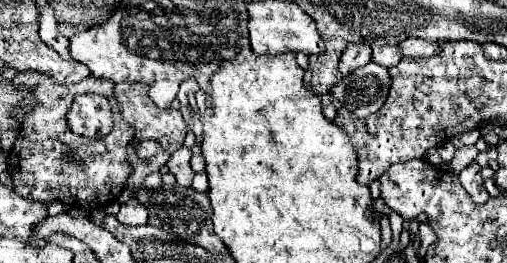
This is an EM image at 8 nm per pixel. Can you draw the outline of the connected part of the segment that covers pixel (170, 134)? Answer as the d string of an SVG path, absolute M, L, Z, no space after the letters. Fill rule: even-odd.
M120 82L114 88L114 98L120 106L122 118L136 130L136 138L138 140L144 140L144 138L158 140L162 144L162 148L170 154L170 152L174 152L176 148L180 148L184 144L184 136L186 136L184 118L182 118L180 110L172 110L172 108L162 110L162 108L158 108L150 100L148 90L150 88L146 88L146 84L142 84L142 82Z

